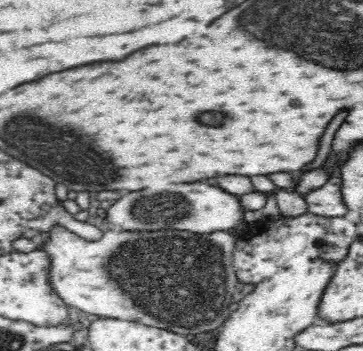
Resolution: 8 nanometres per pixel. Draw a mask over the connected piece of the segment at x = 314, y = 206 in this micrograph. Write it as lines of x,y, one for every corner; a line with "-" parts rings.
329,177
325,185
305,193
309,213
325,218
336,218
337,215
343,217
347,211
345,211
345,205
341,203
339,187
341,187
341,179

